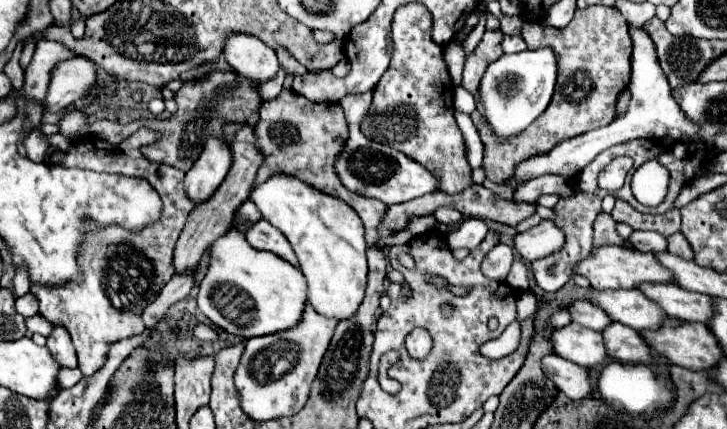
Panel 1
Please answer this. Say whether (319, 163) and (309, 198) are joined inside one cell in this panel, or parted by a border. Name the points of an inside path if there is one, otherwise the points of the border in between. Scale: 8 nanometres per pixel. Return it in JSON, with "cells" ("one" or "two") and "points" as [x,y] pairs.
{"cells":"two","points":[[288,175],[298,177],[298,179],[305,181],[305,184],[312,185],[313,188],[338,198]]}

